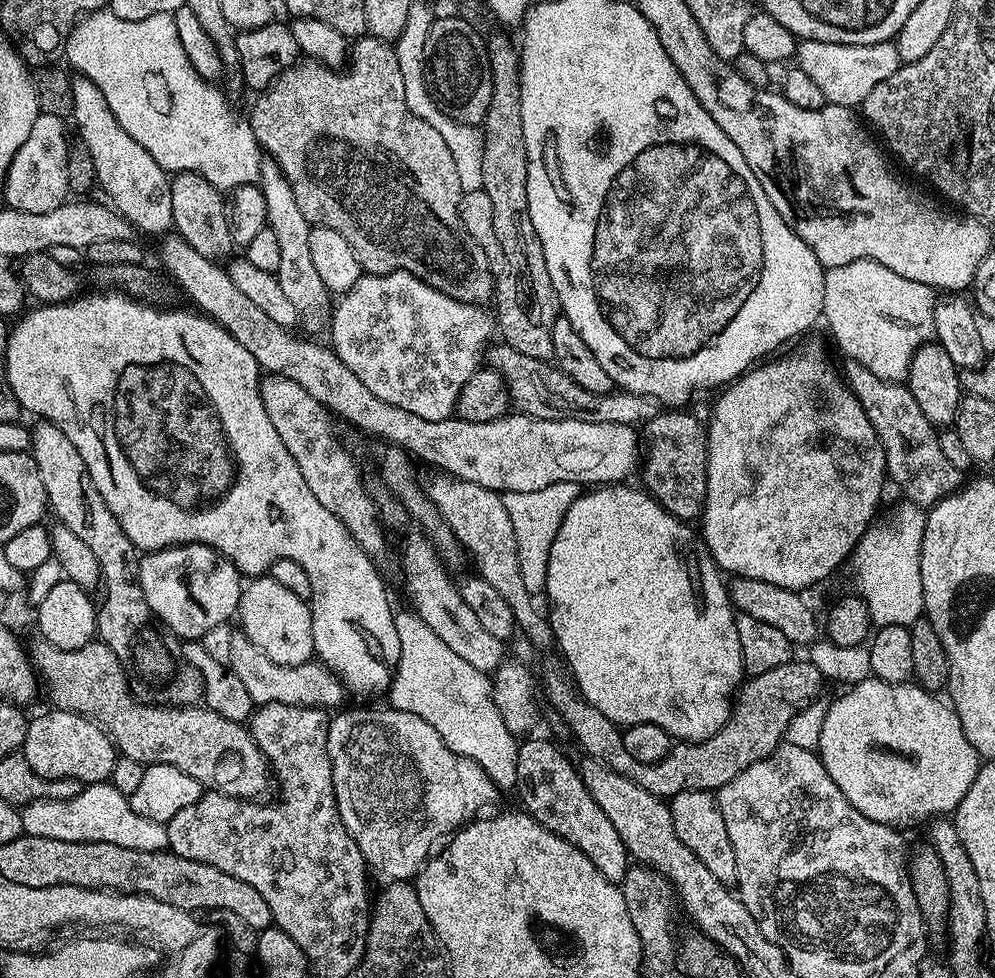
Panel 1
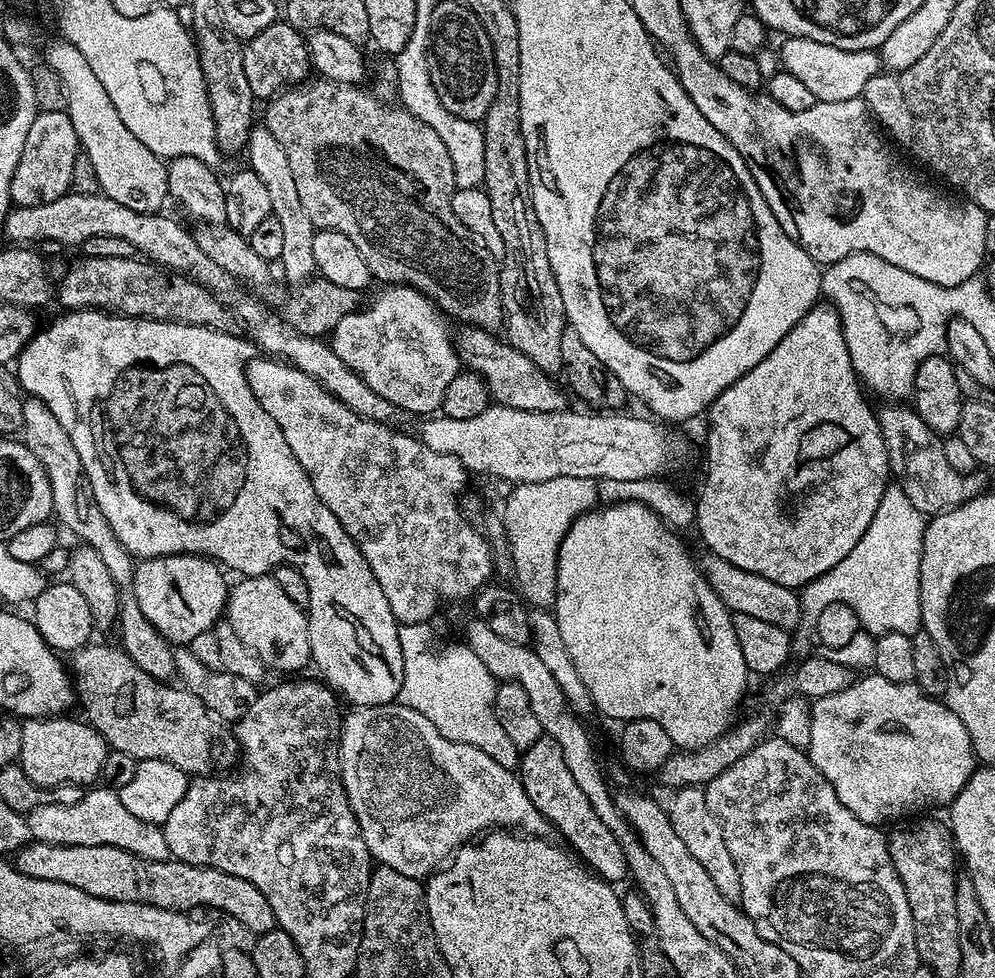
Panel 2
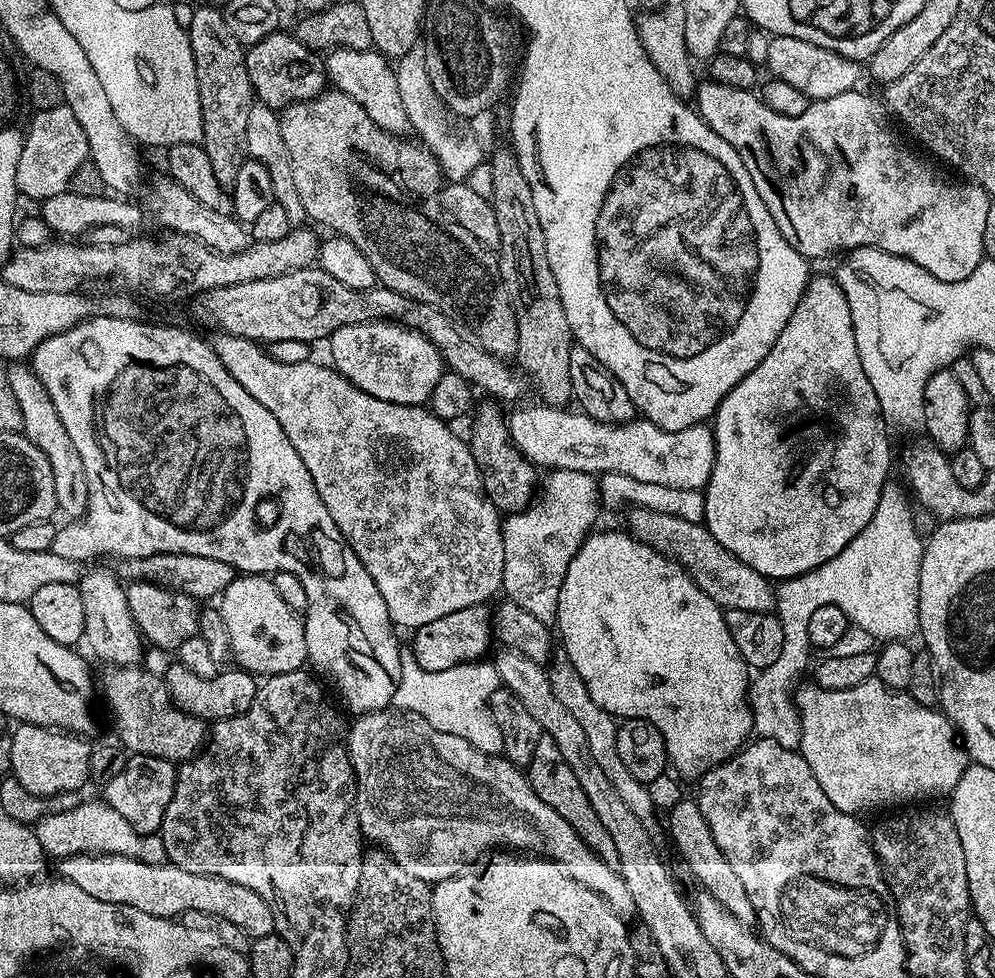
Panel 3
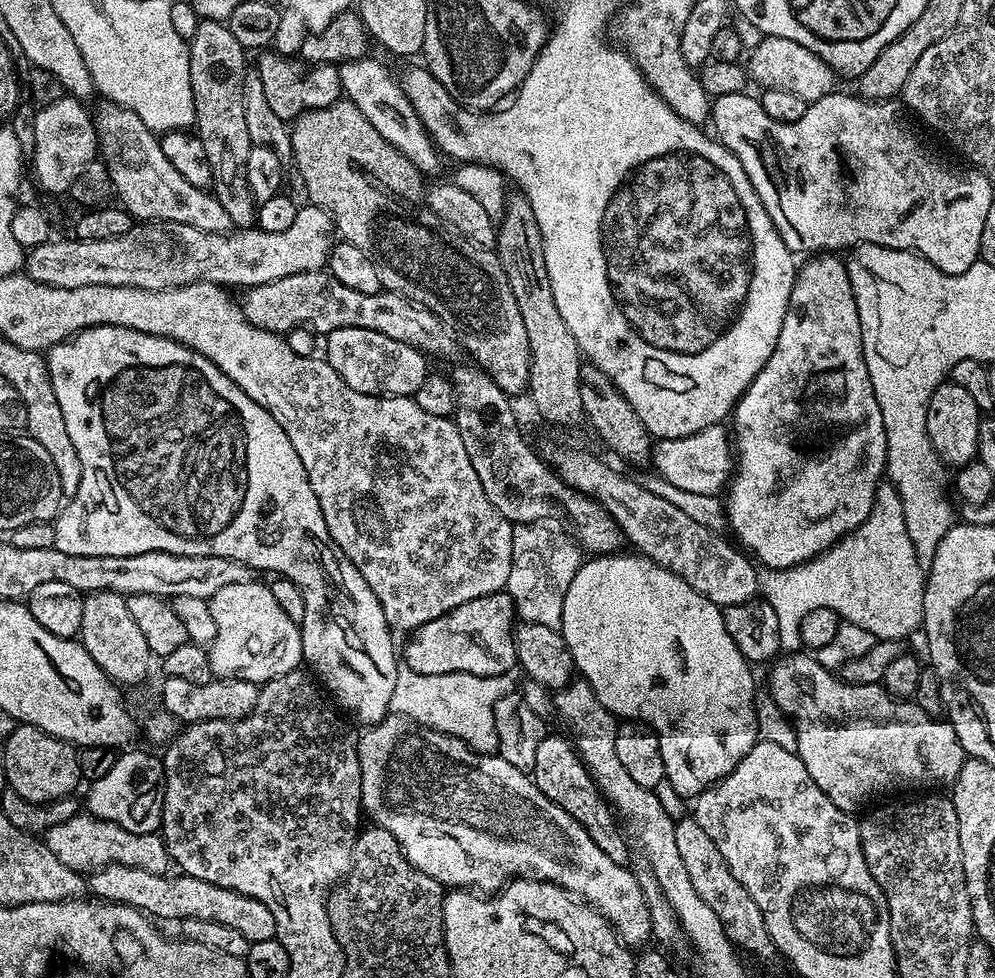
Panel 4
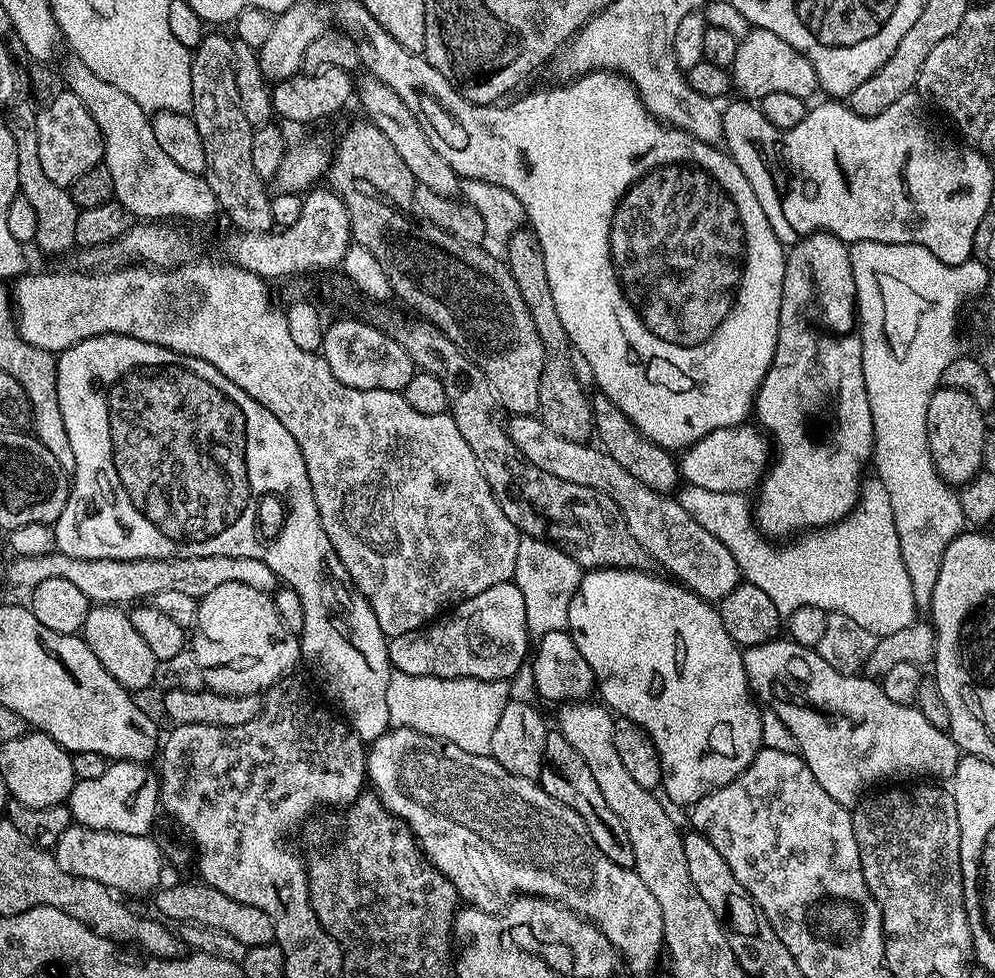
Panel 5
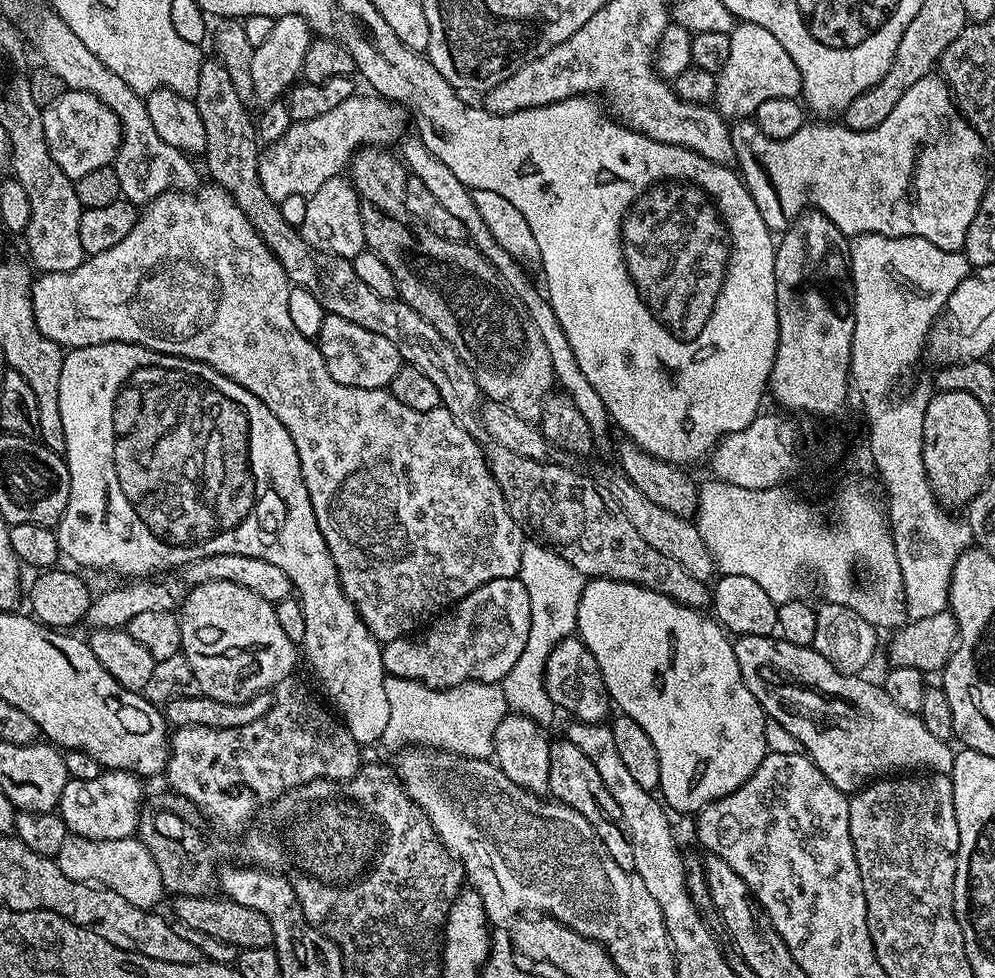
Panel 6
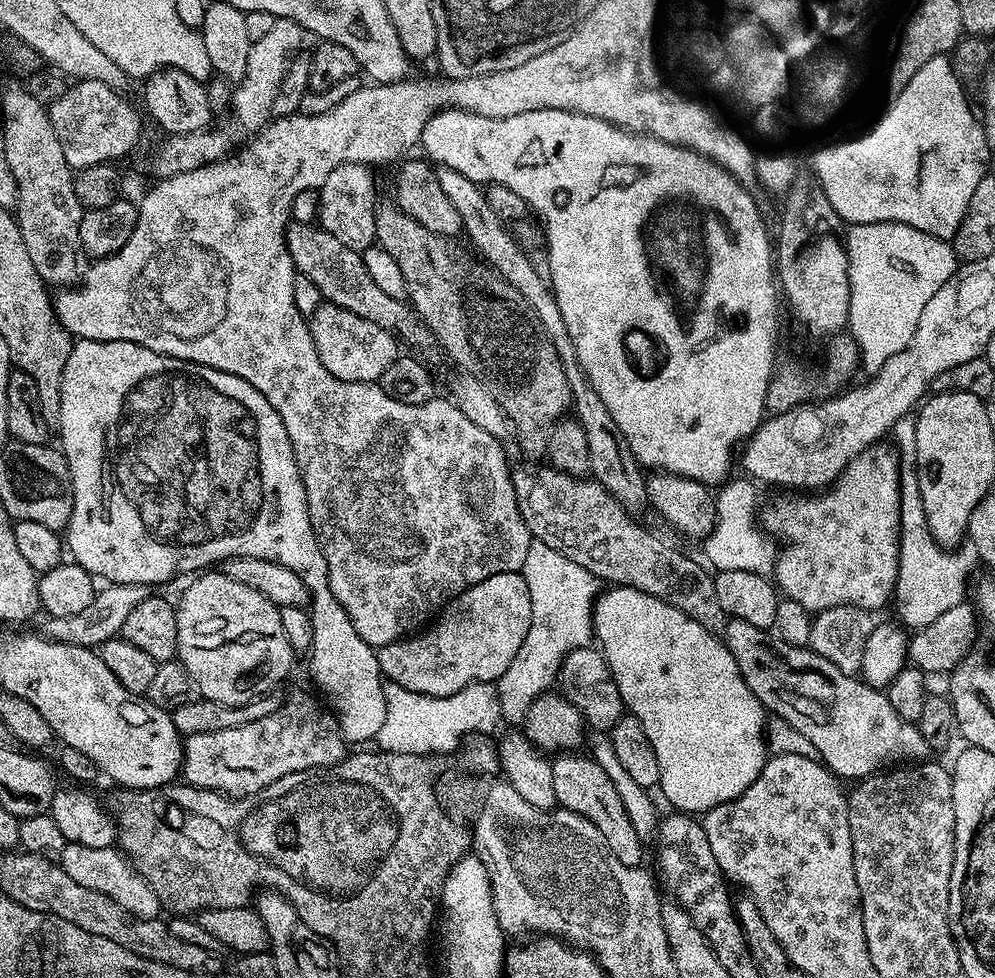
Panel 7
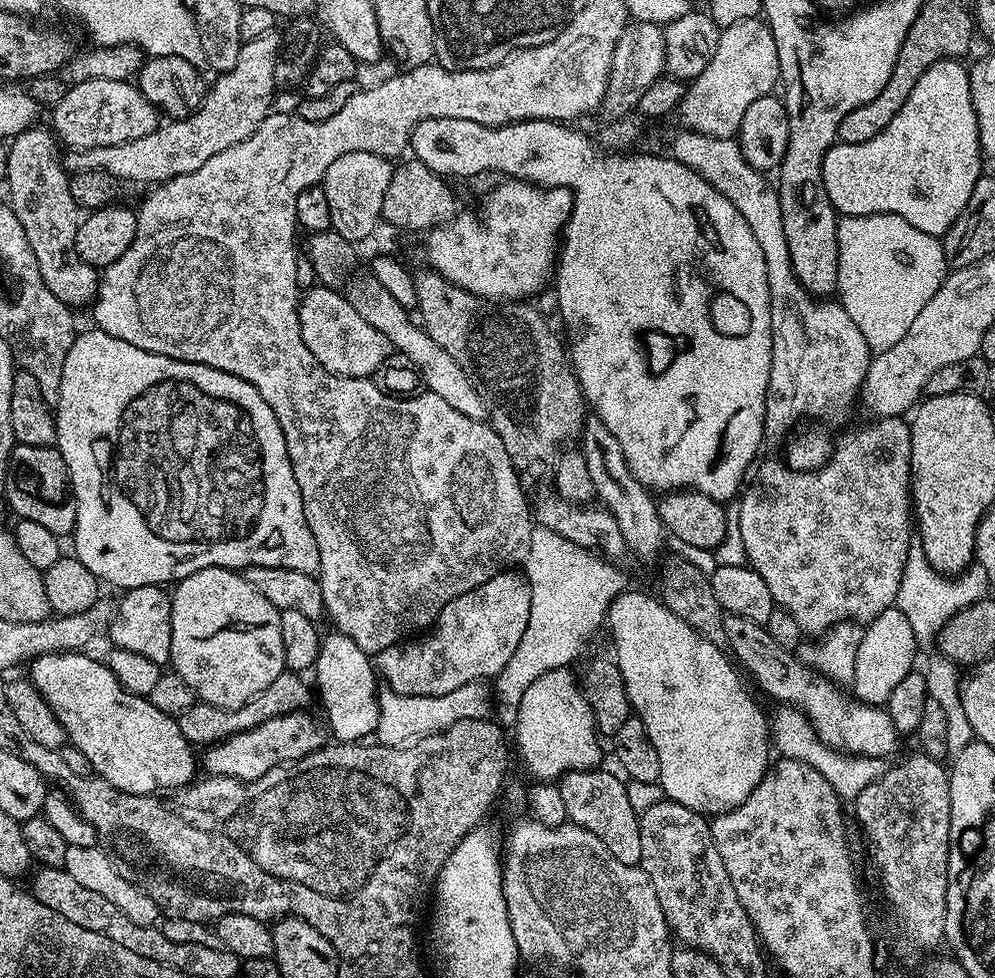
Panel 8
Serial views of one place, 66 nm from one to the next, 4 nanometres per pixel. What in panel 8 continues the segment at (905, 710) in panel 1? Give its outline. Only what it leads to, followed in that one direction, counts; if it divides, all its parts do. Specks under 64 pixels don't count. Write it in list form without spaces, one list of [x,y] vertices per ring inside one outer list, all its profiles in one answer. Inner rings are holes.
[[[728,616],[727,647],[732,648],[731,655],[741,665],[752,671],[756,684],[768,696],[781,700],[781,705],[791,706],[806,717],[809,724],[822,738],[822,742],[836,751],[850,756],[870,756],[888,758],[896,748],[898,733],[894,722],[890,722],[883,707],[864,704],[861,700],[843,696],[841,689],[831,680],[817,674],[804,664],[793,653],[786,651],[774,638],[770,638],[767,627],[750,622],[750,618]]]

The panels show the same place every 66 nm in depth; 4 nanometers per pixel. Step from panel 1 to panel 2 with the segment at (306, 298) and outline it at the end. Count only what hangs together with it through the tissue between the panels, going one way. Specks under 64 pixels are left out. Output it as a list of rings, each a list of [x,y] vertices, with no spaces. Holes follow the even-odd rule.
[[[256,126],[248,133],[247,156],[247,167],[251,168],[254,174],[258,174],[258,178],[262,178],[270,197],[271,215],[278,218],[282,226],[282,254],[278,261],[279,267],[284,267],[284,276],[289,280],[289,285],[305,284],[317,275],[314,266],[314,238],[318,230],[310,222],[310,214],[306,214],[298,198],[298,189],[294,183],[294,173],[290,171],[286,150],[282,150],[282,144],[278,142],[278,138],[274,138],[274,134],[270,134],[268,128]]]

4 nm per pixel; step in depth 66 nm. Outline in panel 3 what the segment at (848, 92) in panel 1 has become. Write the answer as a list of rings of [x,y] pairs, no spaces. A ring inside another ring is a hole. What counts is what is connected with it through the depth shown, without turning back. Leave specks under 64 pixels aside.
[[[772,36],[769,42],[769,58],[767,71],[775,79],[788,82],[795,89],[802,91],[810,101],[834,98],[838,94],[846,94],[857,87],[862,76],[862,68],[855,60],[834,54],[822,46],[814,46],[810,42],[802,42],[802,38],[789,36]]]

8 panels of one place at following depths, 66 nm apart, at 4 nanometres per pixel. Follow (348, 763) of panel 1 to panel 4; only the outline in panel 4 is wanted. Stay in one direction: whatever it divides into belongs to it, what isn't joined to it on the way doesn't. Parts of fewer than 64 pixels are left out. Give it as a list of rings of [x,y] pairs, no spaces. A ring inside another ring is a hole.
[[[389,714],[382,722],[371,725],[367,730],[359,733],[358,762],[362,766],[362,798],[360,803],[363,815],[367,819],[369,816],[372,819],[369,821],[375,822],[379,827],[390,830],[390,834],[394,834],[404,857],[418,870],[422,870],[422,874],[434,878],[439,884],[452,890],[468,890],[471,888],[476,890],[499,890],[513,878],[549,880],[552,884],[558,885],[559,888],[571,892],[573,896],[595,906],[612,923],[616,935],[625,944],[644,946],[653,939],[650,910],[636,881],[635,871],[631,867],[614,862],[614,858],[609,858],[602,850],[598,850],[594,838],[590,838],[590,834],[586,834],[586,830],[582,830],[582,826],[578,826],[578,822],[574,822],[574,818],[570,818],[570,814],[566,814],[566,810],[562,810],[562,806],[550,802],[550,798],[546,798],[546,794],[542,794],[542,790],[538,790],[535,780],[529,773],[518,770],[518,766],[510,766],[510,762],[503,760],[500,755],[473,752],[467,744],[463,744],[461,740],[450,734],[435,732],[433,728],[422,726],[405,716]]]

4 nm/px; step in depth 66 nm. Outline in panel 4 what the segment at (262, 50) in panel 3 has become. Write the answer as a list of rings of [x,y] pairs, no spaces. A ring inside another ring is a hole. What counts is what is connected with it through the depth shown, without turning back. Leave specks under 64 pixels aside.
[[[264,50],[259,53],[260,61],[254,64],[258,78],[262,78],[262,86],[266,89],[266,99],[274,114],[285,122],[296,120],[304,112],[318,110],[330,106],[341,99],[344,87],[339,67],[335,64],[313,64],[309,66],[299,58],[285,58],[275,50]]]

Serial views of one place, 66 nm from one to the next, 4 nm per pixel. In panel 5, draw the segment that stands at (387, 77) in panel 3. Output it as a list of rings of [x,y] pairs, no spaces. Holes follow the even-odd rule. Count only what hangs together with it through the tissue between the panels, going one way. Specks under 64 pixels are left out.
[[[367,74],[361,76],[361,80],[359,77],[354,84],[355,99],[357,101],[360,99],[360,104],[368,115],[365,117],[372,125],[382,130],[386,138],[390,138],[390,146],[398,150],[402,162],[406,162],[407,168],[410,169],[410,174],[414,174],[417,185],[434,190],[434,194],[455,197],[459,193],[461,177],[450,166],[450,162],[446,162],[446,158],[442,158],[442,154],[438,154],[438,150],[430,146],[430,138],[426,138],[426,130],[422,130],[422,126],[418,126],[418,118],[410,114],[410,106],[406,106],[406,102],[402,102],[402,98],[398,98],[398,94],[394,94],[394,90],[390,90],[390,86],[386,86],[378,78]]]

